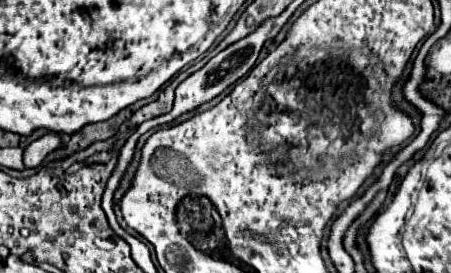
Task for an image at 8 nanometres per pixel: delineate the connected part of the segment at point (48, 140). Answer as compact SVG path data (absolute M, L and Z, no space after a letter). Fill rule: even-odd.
M53 133L43 135L41 139L37 139L37 141L33 141L31 145L27 145L27 149L25 149L25 153L23 153L23 163L25 163L25 167L29 167L29 169L39 167L39 165L43 163L43 159L45 159L49 153L53 153L55 149L59 149L59 147L63 147L63 143L61 143L61 139L59 139L57 135L53 135Z

